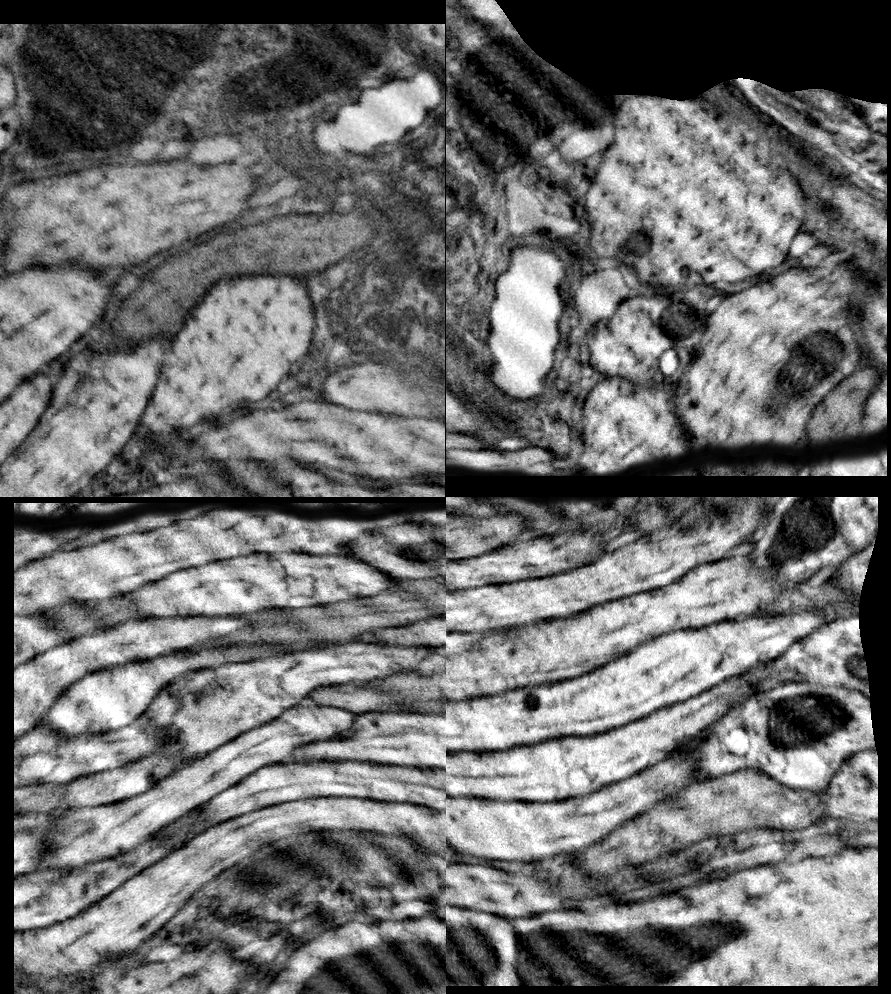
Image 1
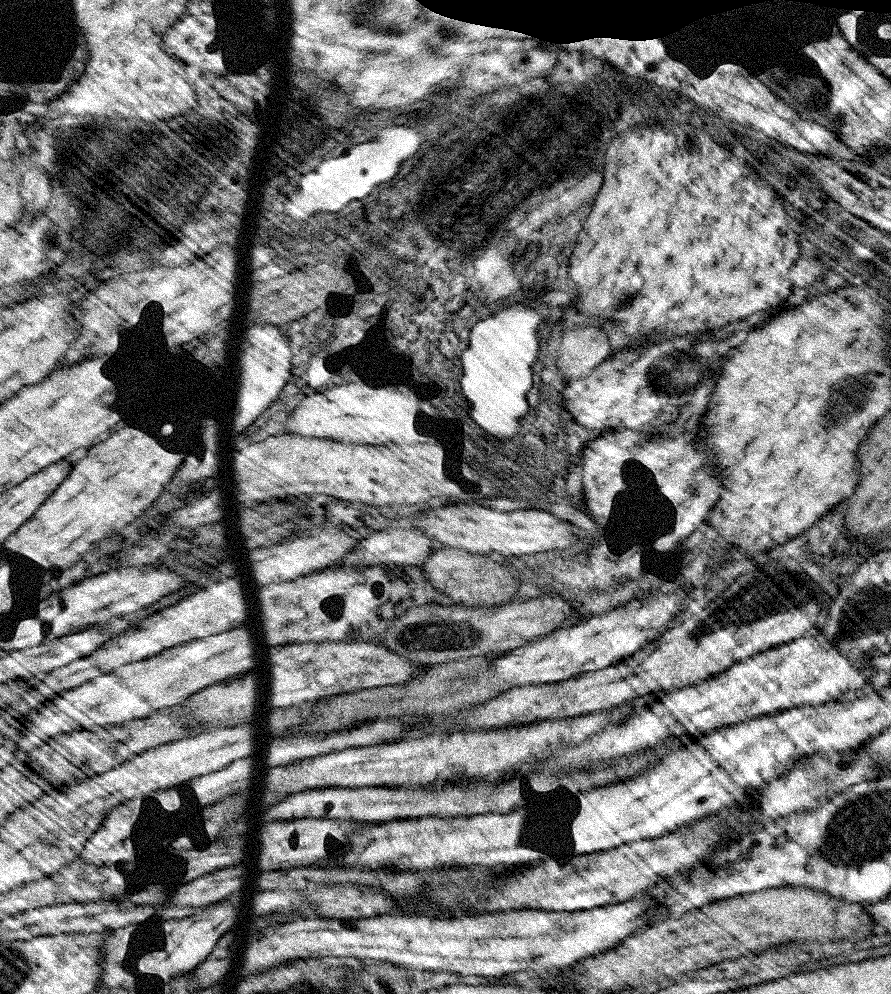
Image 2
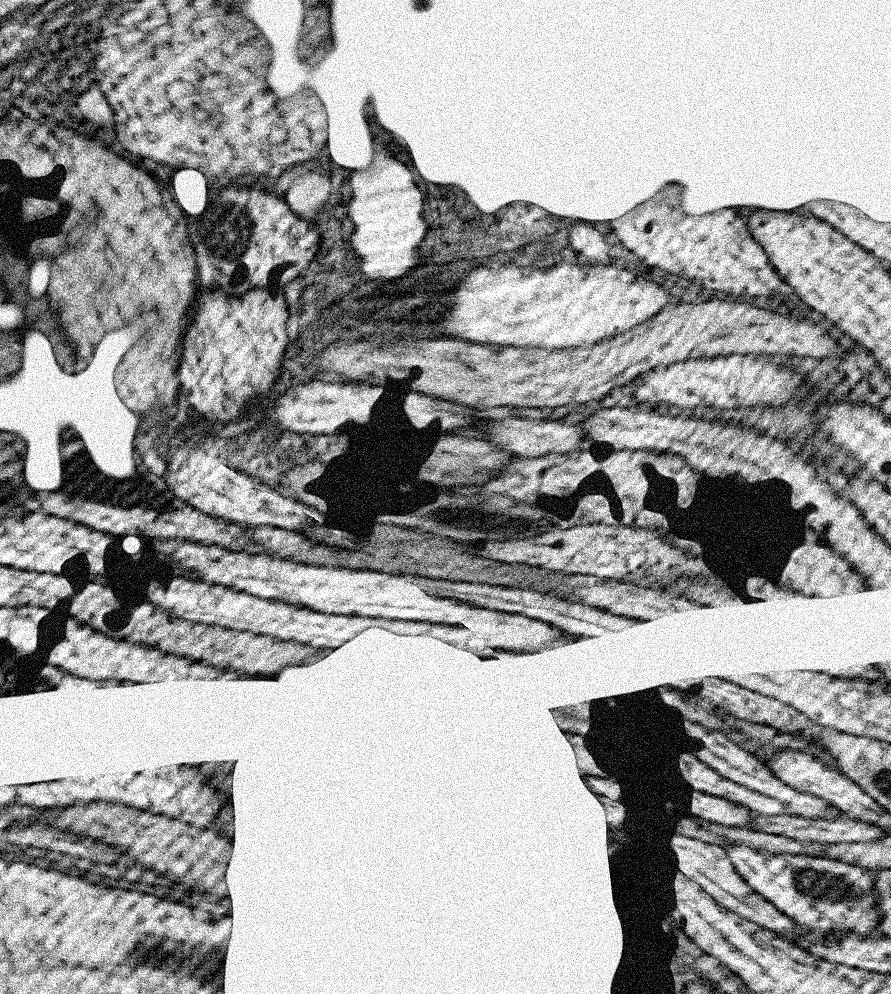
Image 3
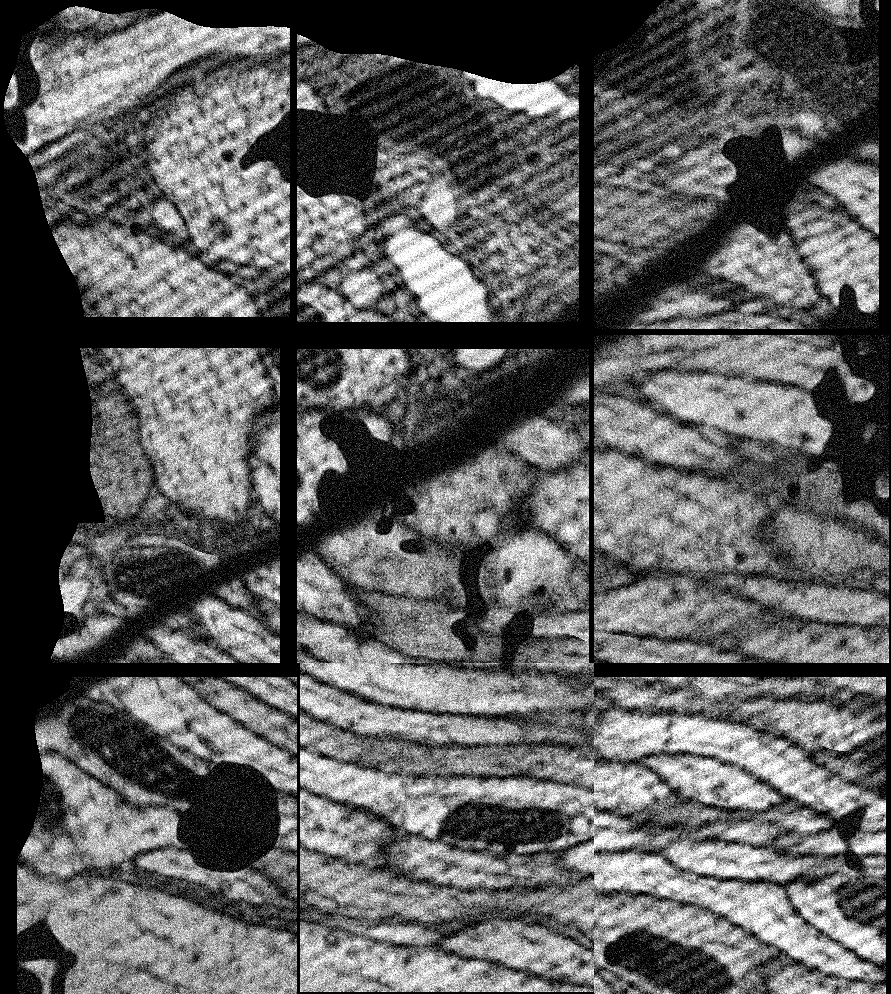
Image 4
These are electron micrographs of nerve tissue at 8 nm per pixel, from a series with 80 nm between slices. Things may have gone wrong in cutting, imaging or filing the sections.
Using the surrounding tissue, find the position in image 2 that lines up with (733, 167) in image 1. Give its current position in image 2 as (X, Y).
(711, 207)

